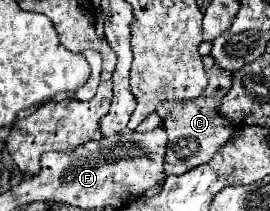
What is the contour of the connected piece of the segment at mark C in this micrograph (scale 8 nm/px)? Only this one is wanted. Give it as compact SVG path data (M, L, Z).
M209 56L203 58L203 64L205 64L208 84L207 88L203 90L203 94L195 102L183 102L183 104L171 102L171 104L161 104L157 108L157 114L163 118L163 126L169 134L169 148L167 148L167 156L165 156L165 174L183 174L195 166L209 162L217 154L217 150L235 132L231 120L227 120L219 112L219 104L221 104L223 96L227 94L227 88L231 88L233 74L227 72L225 68L219 68L219 64L215 64L215 60L211 60Z

